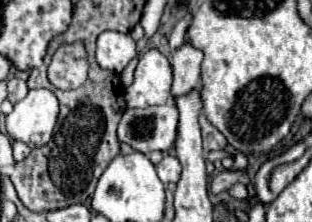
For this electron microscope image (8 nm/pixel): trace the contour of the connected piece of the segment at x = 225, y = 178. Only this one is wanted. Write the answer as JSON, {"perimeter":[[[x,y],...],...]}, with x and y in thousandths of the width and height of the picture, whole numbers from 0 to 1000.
{"perimeter":[[[718,766],[705,784],[692,784],[673,820],[673,874],[705,874],[705,865],[724,865],[731,847],[744,847],[756,820],[776,820],[776,829],[795,829],[795,793],[769,766]]]}

